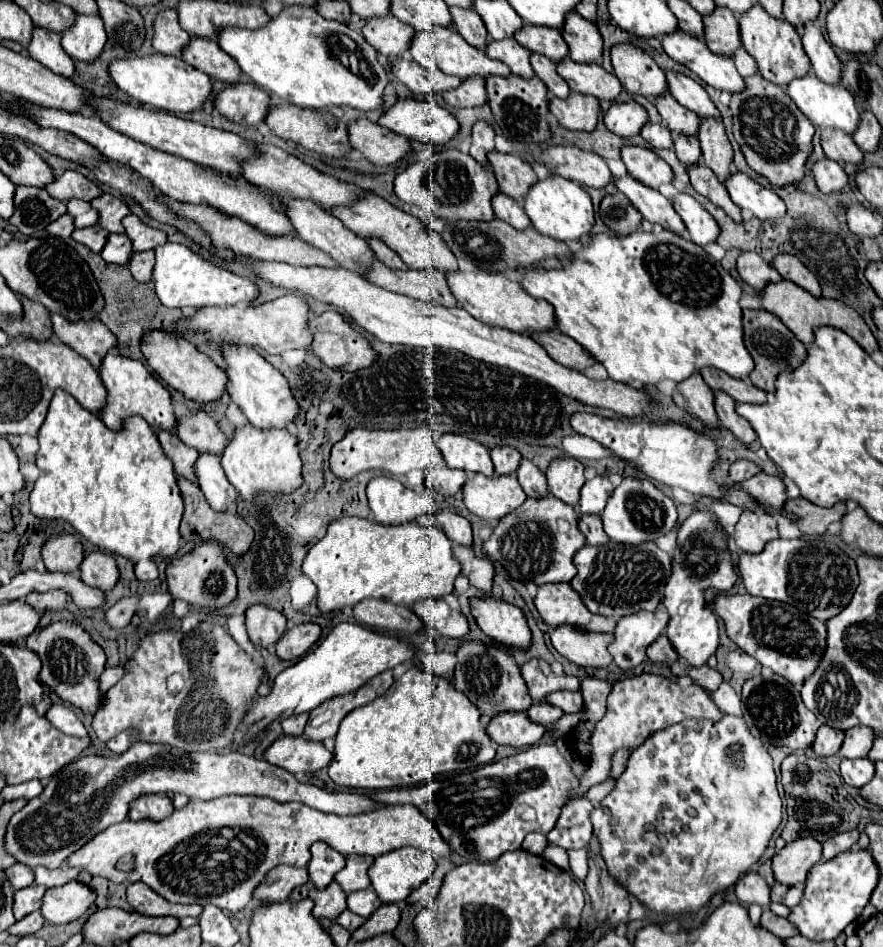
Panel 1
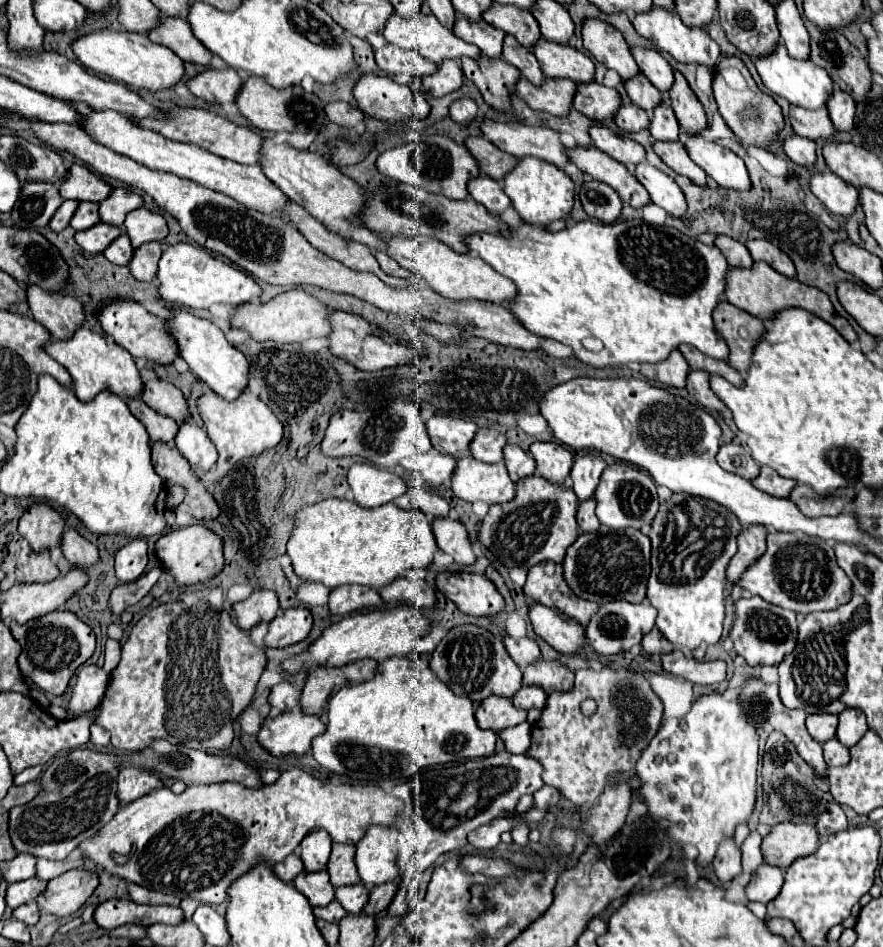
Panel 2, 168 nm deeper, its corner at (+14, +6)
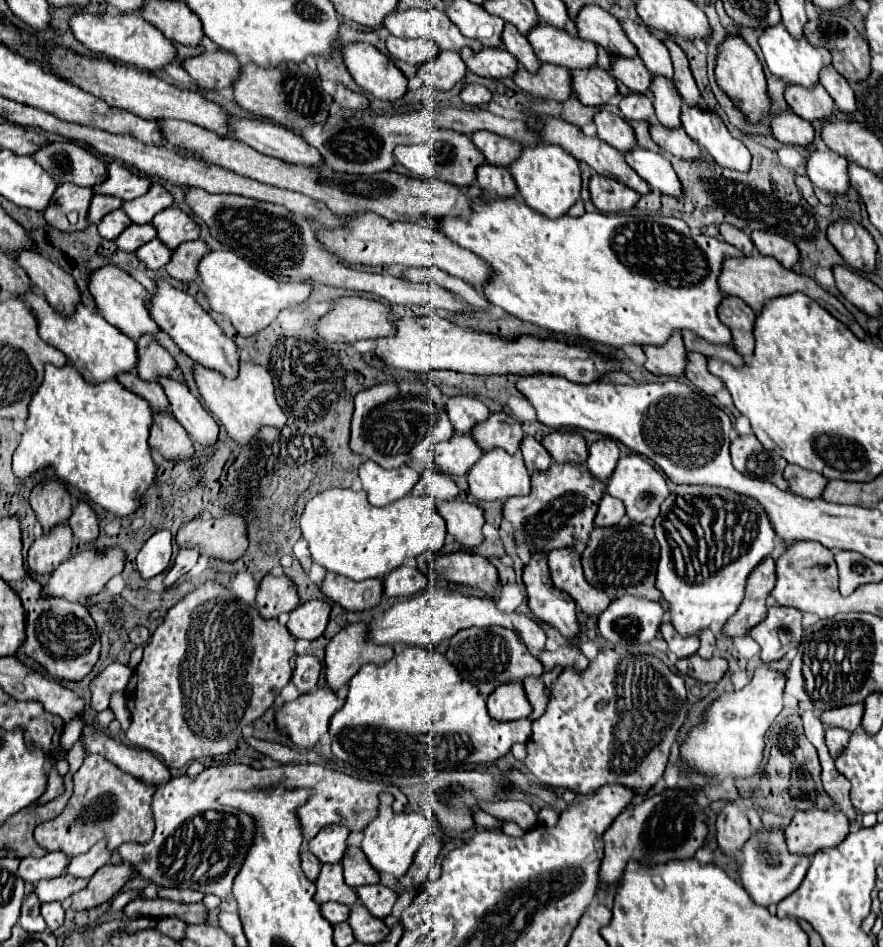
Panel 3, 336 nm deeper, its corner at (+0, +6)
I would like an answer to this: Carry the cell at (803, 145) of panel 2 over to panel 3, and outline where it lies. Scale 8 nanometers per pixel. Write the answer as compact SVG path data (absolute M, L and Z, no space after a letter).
M791 111L775 115L771 129L773 129L773 137L785 145L809 147L813 143L813 137L815 137L811 123L803 121L801 117L797 117Z

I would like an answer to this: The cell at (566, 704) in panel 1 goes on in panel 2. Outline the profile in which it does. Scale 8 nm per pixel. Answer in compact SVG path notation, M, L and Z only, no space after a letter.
M535 661L523 669L523 683L525 685L541 685L547 693L553 691L567 691L573 687L575 673L559 663L559 661Z

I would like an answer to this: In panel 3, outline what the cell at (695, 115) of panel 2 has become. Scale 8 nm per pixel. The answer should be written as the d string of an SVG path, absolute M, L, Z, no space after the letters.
M665 39L665 45L671 53L671 59L673 59L673 67L675 67L675 87L679 91L679 95L683 97L683 101L687 105L695 105L695 107L701 107L703 103L703 97L699 93L699 87L693 79L693 73L691 73L691 67L689 67L689 61L685 57L685 53L681 51L681 47L673 41L673 39Z

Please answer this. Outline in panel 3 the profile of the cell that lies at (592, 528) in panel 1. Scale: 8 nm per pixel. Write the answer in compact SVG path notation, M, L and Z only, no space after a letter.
M609 493L603 495L601 503L599 503L599 511L595 515L595 525L597 527L611 527L617 525L621 521L621 517L625 515L625 507L619 499L611 497Z

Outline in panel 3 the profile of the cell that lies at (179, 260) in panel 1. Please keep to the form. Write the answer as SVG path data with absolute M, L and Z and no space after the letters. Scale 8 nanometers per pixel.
M209 251L199 259L197 265L199 291L207 297L209 307L221 315L227 315L239 335L255 335L267 327L283 307L303 303L309 297L311 283L303 281L277 281L267 273L251 267L247 261L239 259L233 251Z

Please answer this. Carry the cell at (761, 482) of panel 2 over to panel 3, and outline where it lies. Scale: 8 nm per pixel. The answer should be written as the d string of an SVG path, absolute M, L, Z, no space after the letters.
M787 465L785 473L783 473L789 491L807 499L815 499L821 497L823 487L827 485L827 479L821 477L815 471L807 471L807 469L799 469L797 465Z

